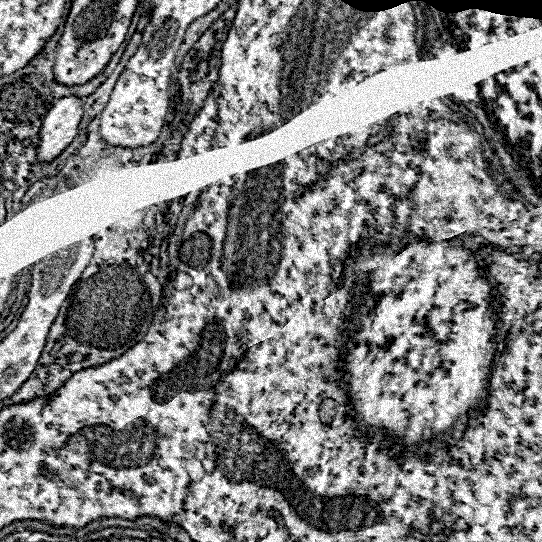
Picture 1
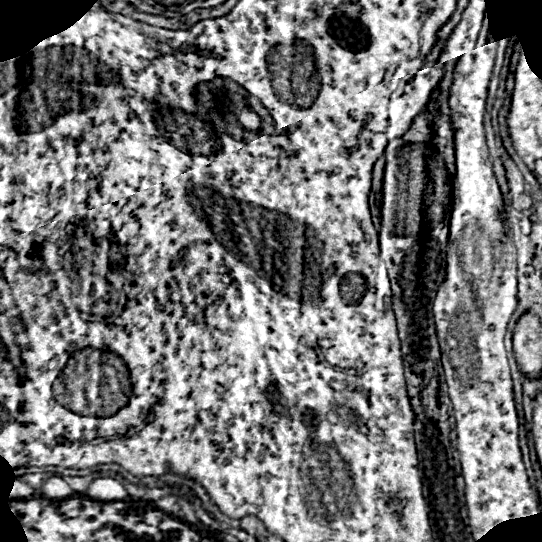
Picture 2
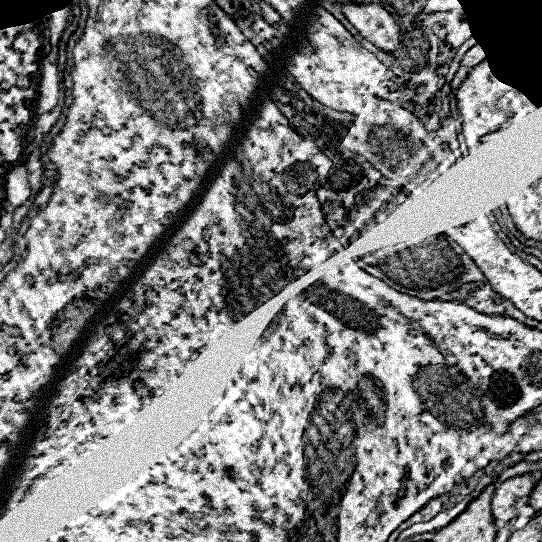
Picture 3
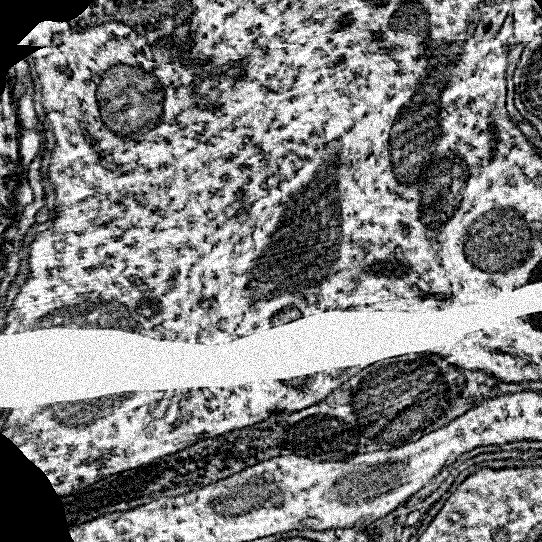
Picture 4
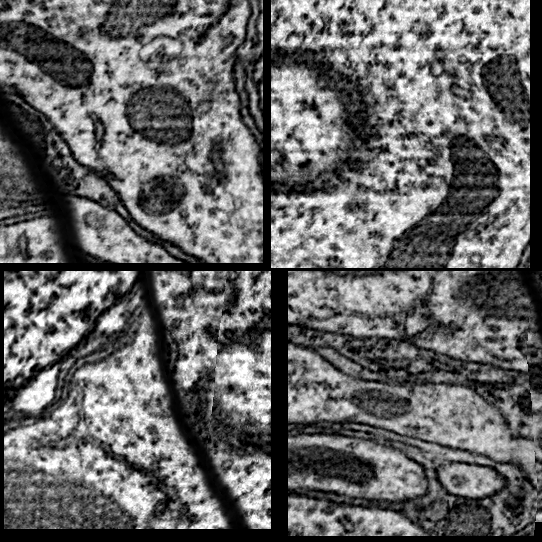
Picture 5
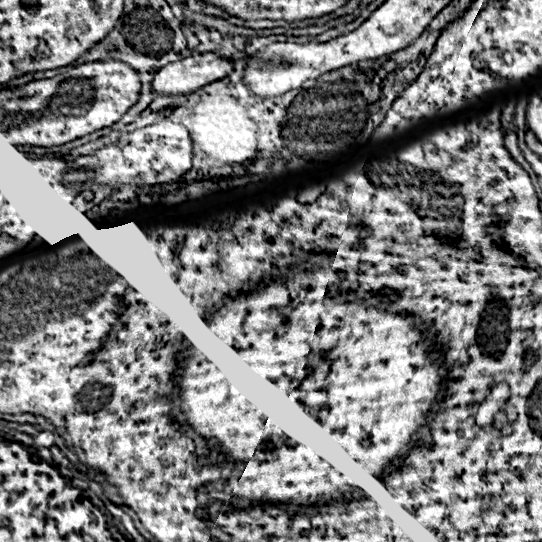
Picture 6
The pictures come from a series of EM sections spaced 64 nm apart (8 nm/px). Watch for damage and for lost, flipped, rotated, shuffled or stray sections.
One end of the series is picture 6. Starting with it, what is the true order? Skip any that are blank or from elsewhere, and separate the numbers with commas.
6, 1, 5, 3, 4, 2

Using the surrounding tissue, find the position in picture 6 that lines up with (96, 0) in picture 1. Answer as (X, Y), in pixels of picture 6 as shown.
(42, 102)

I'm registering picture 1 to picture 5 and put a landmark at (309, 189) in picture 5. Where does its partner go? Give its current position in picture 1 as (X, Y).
(352, 369)

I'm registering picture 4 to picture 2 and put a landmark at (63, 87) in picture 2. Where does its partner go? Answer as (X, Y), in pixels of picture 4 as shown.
(387, 5)

